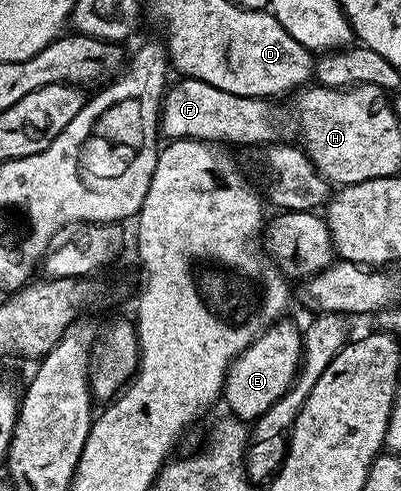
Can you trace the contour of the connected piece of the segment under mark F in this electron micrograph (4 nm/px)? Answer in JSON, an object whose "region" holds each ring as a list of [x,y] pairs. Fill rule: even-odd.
{"region":[[[186,77],[181,82],[166,89],[161,103],[158,129],[165,134],[166,139],[199,139],[208,142],[231,142],[251,146],[253,144],[271,144],[276,141],[275,128],[271,124],[269,116],[269,102],[264,98],[235,96],[234,93],[225,92],[223,89],[215,88],[214,85],[199,81],[198,78]]]}

